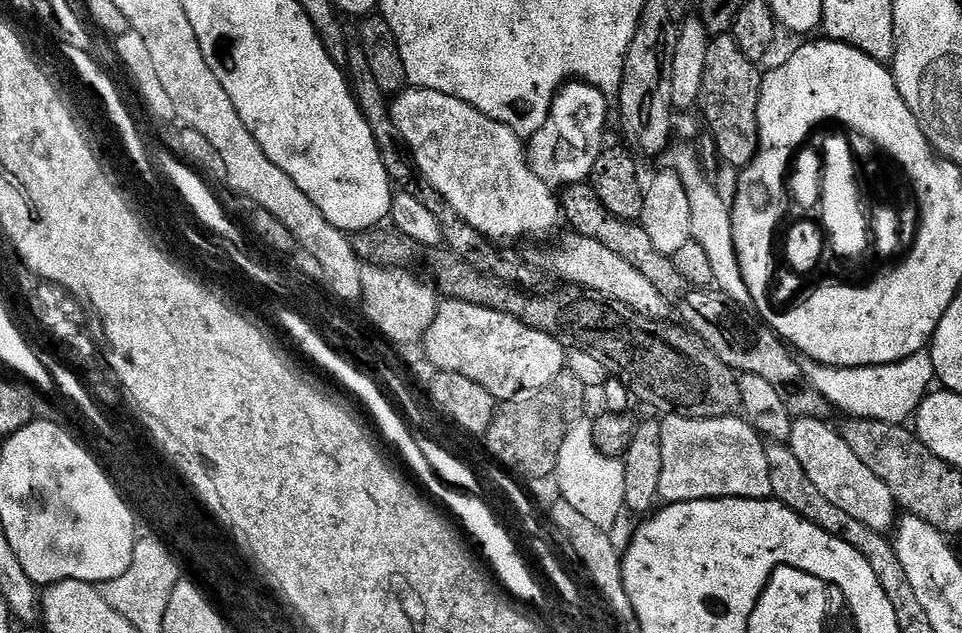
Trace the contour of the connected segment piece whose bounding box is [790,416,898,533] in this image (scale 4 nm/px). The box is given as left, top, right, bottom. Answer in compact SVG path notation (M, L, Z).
M801 416L793 419L790 447L794 458L802 462L802 470L806 470L806 478L818 486L818 491L826 494L838 510L846 510L850 518L858 518L870 530L887 533L897 523L898 505L890 494L886 482L874 474L858 459L852 447L840 437L835 427L828 425L827 419L815 420Z

